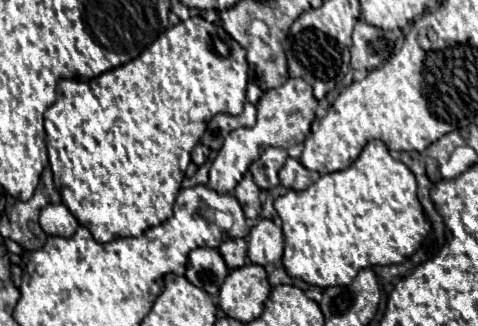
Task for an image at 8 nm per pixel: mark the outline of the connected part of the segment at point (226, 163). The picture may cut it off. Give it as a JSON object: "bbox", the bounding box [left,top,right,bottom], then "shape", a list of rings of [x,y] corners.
{"bbox":[206,78,318,194],"shape":[[[290,78],[286,84],[266,90],[256,104],[256,110],[258,110],[256,124],[252,128],[234,130],[226,136],[224,146],[220,148],[218,156],[212,162],[206,186],[216,190],[218,194],[230,194],[234,192],[242,176],[248,172],[250,164],[256,162],[266,148],[270,146],[290,148],[294,144],[302,144],[310,134],[310,124],[314,120],[316,108],[318,108],[318,100],[312,94],[312,86],[300,78]]]}

